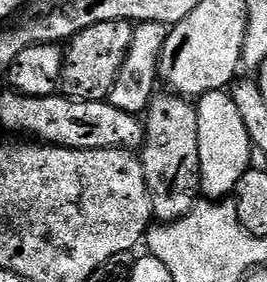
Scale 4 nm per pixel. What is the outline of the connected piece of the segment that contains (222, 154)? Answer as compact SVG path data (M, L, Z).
M227 91L205 93L197 101L197 143L199 144L199 184L212 199L234 194L238 180L251 169L251 143L242 112Z

